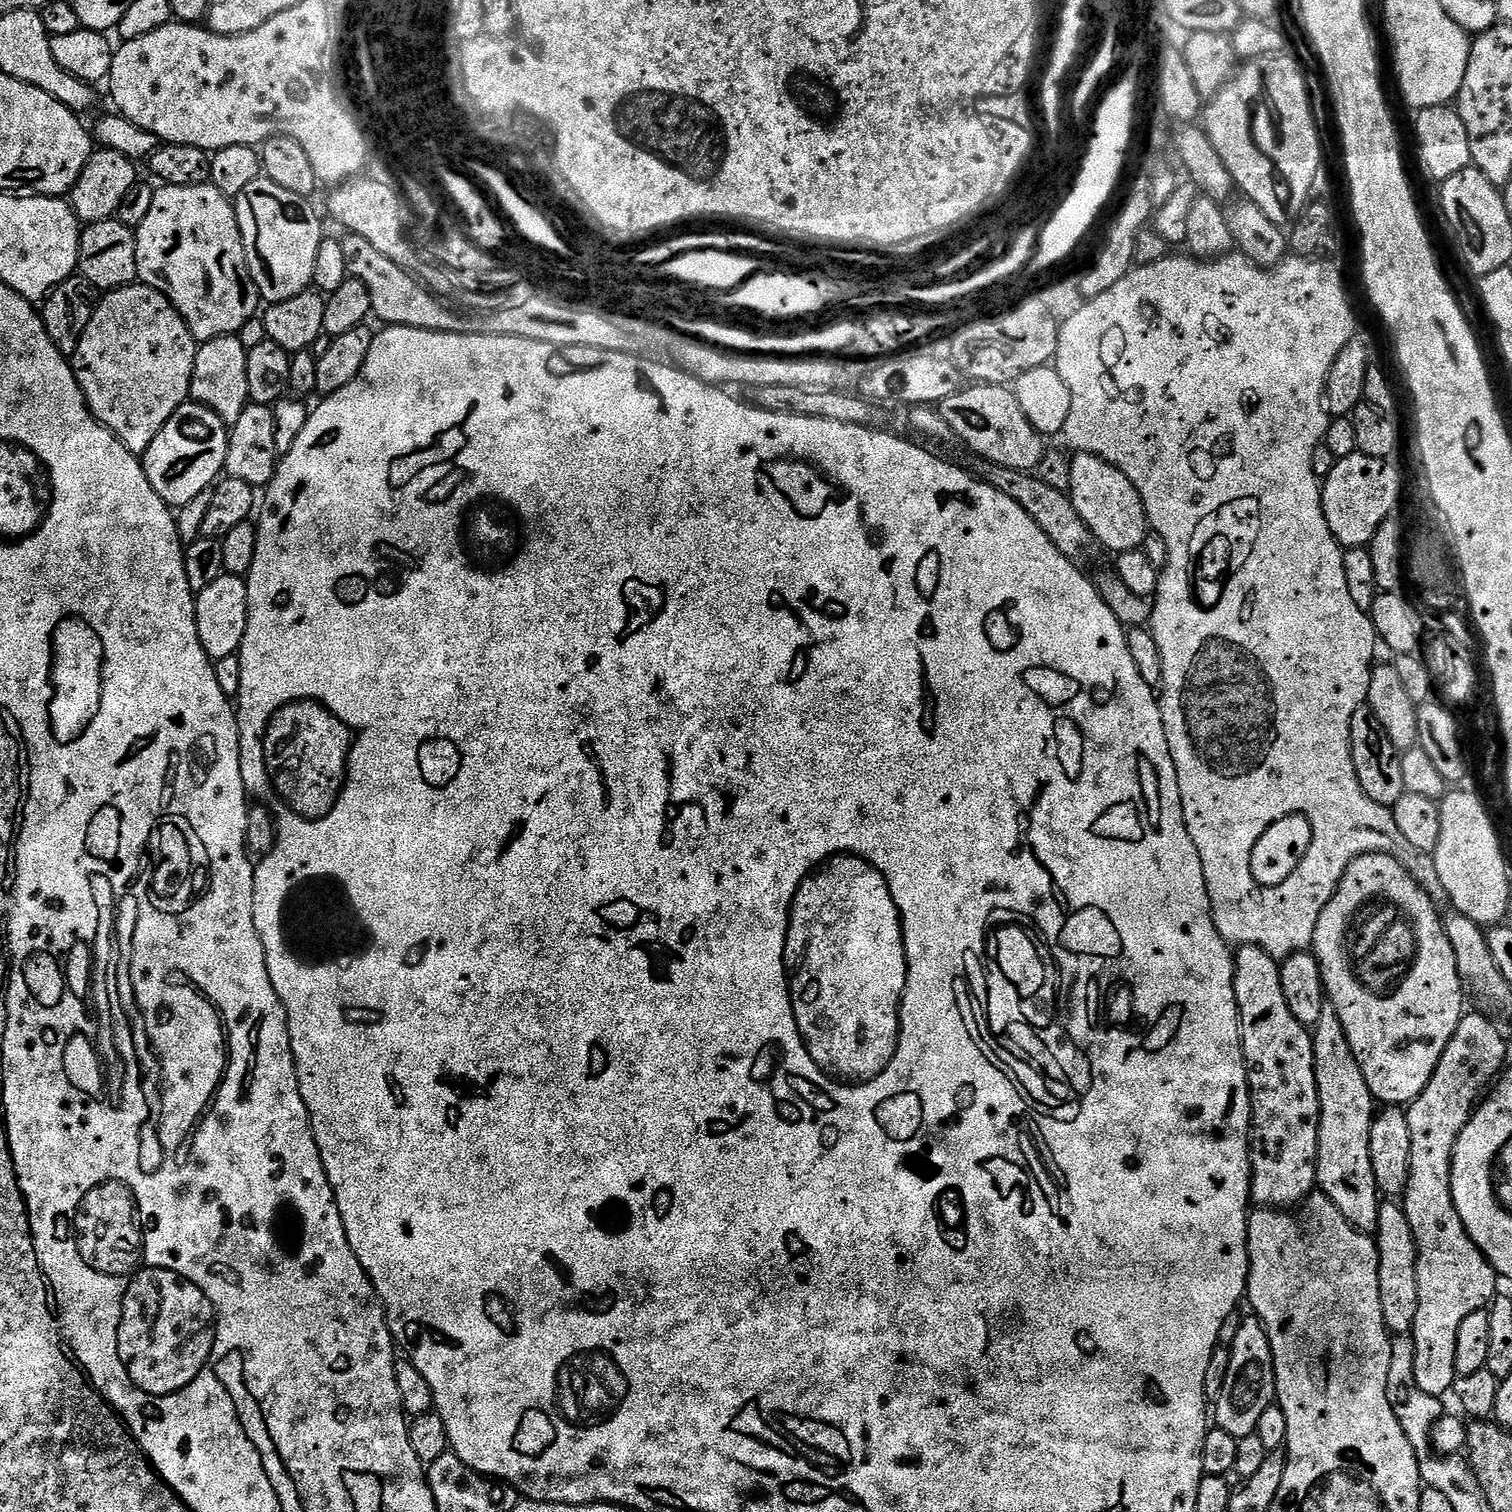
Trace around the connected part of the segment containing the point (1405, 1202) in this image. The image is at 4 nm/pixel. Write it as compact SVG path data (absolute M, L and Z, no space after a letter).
M1469 1011L1458 1022L1458 1030L1454 1030L1454 1038L1446 1046L1446 1050L1442 1054L1442 1058L1438 1062L1438 1066L1434 1070L1434 1074L1430 1078L1430 1082L1426 1086L1426 1090L1422 1090L1422 1094L1417 1100L1407 1105L1406 1111L1408 1121L1410 1122L1410 1146L1412 1153L1410 1154L1410 1178L1408 1179L1408 1189L1405 1190L1402 1197L1402 1207L1406 1218L1410 1218L1410 1226L1414 1230L1414 1238L1416 1239L1416 1281L1418 1282L1418 1314L1414 1318L1414 1326L1411 1330L1411 1338L1416 1349L1414 1350L1414 1378L1418 1382L1418 1386L1426 1394L1431 1396L1447 1397L1453 1391L1456 1383L1456 1363L1454 1362L1454 1350L1458 1342L1458 1329L1461 1328L1463 1320L1470 1318L1470 1314L1487 1309L1491 1305L1494 1297L1497 1295L1496 1283L1498 1277L1492 1268L1492 1263L1482 1254L1482 1250L1470 1238L1470 1234L1466 1230L1466 1226L1462 1222L1462 1218L1458 1214L1458 1210L1454 1206L1454 1198L1452 1197L1452 1155L1454 1154L1454 1146L1456 1139L1462 1134L1462 1130L1470 1122L1472 1113L1476 1111L1478 1105L1485 1099L1486 1093L1493 1087L1494 1081L1505 1071L1504 1059L1508 1056L1508 1044L1504 1041L1504 1036L1495 1028L1493 1021L1489 1017L1481 1014L1479 1011Z

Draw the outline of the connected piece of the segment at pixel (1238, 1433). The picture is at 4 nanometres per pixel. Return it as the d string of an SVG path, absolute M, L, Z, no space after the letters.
M1248 1314L1238 1323L1238 1334L1230 1346L1230 1366L1226 1370L1226 1382L1222 1394L1214 1401L1215 1427L1226 1430L1234 1439L1240 1441L1247 1436L1256 1435L1258 1418L1276 1399L1276 1375L1268 1335L1264 1325L1255 1315Z

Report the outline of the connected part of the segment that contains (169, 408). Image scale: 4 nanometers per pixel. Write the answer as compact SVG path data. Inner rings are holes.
M129 284L127 288L109 291L105 296L108 297L101 304L99 301L95 305L90 326L86 326L70 363L93 416L105 424L131 452L143 454L150 442L158 438L162 426L170 422L174 410L189 399L198 341L190 334L175 306L158 290L146 284Z

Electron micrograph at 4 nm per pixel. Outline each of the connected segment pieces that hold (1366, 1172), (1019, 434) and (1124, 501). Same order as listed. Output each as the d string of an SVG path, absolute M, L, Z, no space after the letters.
M1330 1006L1325 1007L1322 1018L1311 1029L1314 1050L1314 1070L1320 1099L1320 1133L1318 1134L1318 1158L1316 1159L1316 1183L1346 1214L1360 1232L1375 1233L1380 1217L1382 1193L1376 1187L1374 1166L1370 1158L1370 1130L1374 1115L1374 1097L1358 1058L1350 1050L1350 1042L1342 1030L1338 1014Z
M981 383L965 387L952 397L946 397L939 405L938 413L948 424L949 433L953 437L956 435L969 448L969 453L1019 472L1031 473L1039 469L1046 451L1045 437L1030 426L1011 387Z
M1076 454L1071 457L1070 484L1067 490L1078 518L1086 522L1090 534L1102 549L1109 548L1112 554L1134 552L1144 547L1150 531L1148 515L1144 509L1134 482L1114 466L1097 456Z

